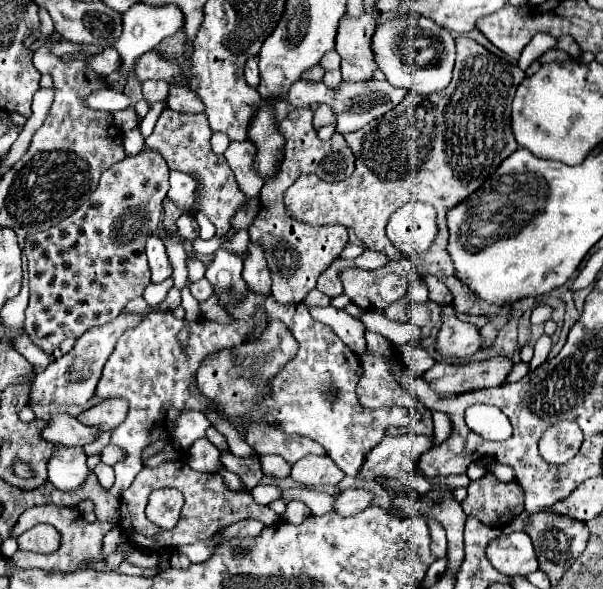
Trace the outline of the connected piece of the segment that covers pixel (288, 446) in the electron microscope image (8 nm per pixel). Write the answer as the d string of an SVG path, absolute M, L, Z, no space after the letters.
M252 423L246 425L246 431L248 431L246 443L254 447L260 455L270 455L270 453L282 455L290 465L294 465L298 459L306 455L326 455L322 445L318 445L316 441L298 435L284 435L274 425Z

